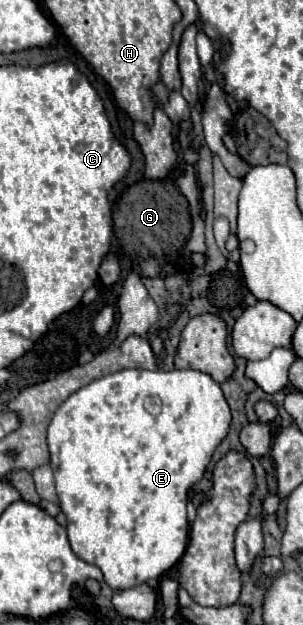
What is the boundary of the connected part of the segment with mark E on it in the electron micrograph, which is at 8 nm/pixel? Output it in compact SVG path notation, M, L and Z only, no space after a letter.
M126 368L80 388L56 410L48 426L48 446L50 446L50 466L54 470L60 508L68 520L68 526L66 526L68 538L76 556L90 564L96 564L102 570L104 580L110 588L120 590L120 588L132 588L150 580L158 580L182 558L186 550L186 542L188 542L188 518L186 518L188 488L196 484L198 480L202 480L204 470L216 446L228 434L228 426L230 426L230 408L226 404L226 398L218 382L214 382L208 374L198 372L198 370L170 370L170 372L156 370L154 372L154 370L142 370L142 368Z

